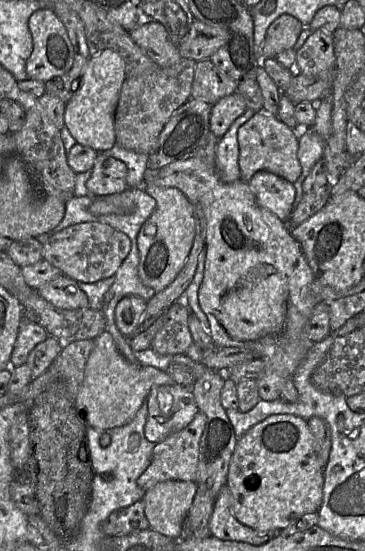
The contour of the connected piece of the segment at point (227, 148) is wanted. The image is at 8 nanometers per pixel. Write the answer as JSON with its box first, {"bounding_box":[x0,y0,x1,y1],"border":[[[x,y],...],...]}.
{"bounding_box":[216,108,256,183],"border":[[[247,108],[230,126],[223,137],[218,140],[216,147],[216,170],[220,180],[232,183],[240,179],[238,130],[250,120],[256,111]]]}

